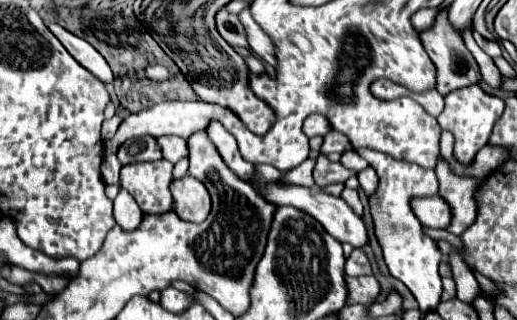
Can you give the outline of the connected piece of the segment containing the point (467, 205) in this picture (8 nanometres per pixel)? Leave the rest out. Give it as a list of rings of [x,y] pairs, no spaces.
[[[442,154],[438,156],[436,176],[440,182],[440,196],[452,206],[452,222],[448,226],[448,232],[460,236],[474,222],[474,216],[478,212],[478,206],[474,202],[474,192],[478,186],[482,186],[482,180],[486,178],[458,176]]]

